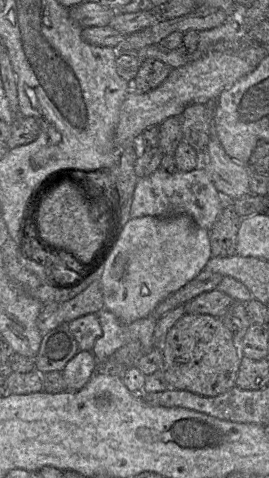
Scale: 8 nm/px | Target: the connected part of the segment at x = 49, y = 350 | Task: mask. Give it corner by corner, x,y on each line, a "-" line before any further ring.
64,323
43,336
38,354
34,359
35,370
40,374
62,372
66,364
79,351
75,337
70,332
68,324

